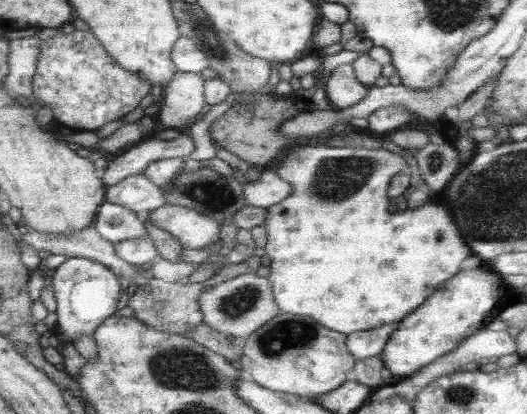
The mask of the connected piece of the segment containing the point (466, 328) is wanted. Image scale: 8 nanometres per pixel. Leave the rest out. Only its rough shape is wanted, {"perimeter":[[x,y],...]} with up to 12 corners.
{"perimeter":[[459,270],[408,312],[378,357],[412,375],[483,328],[500,276]]}

